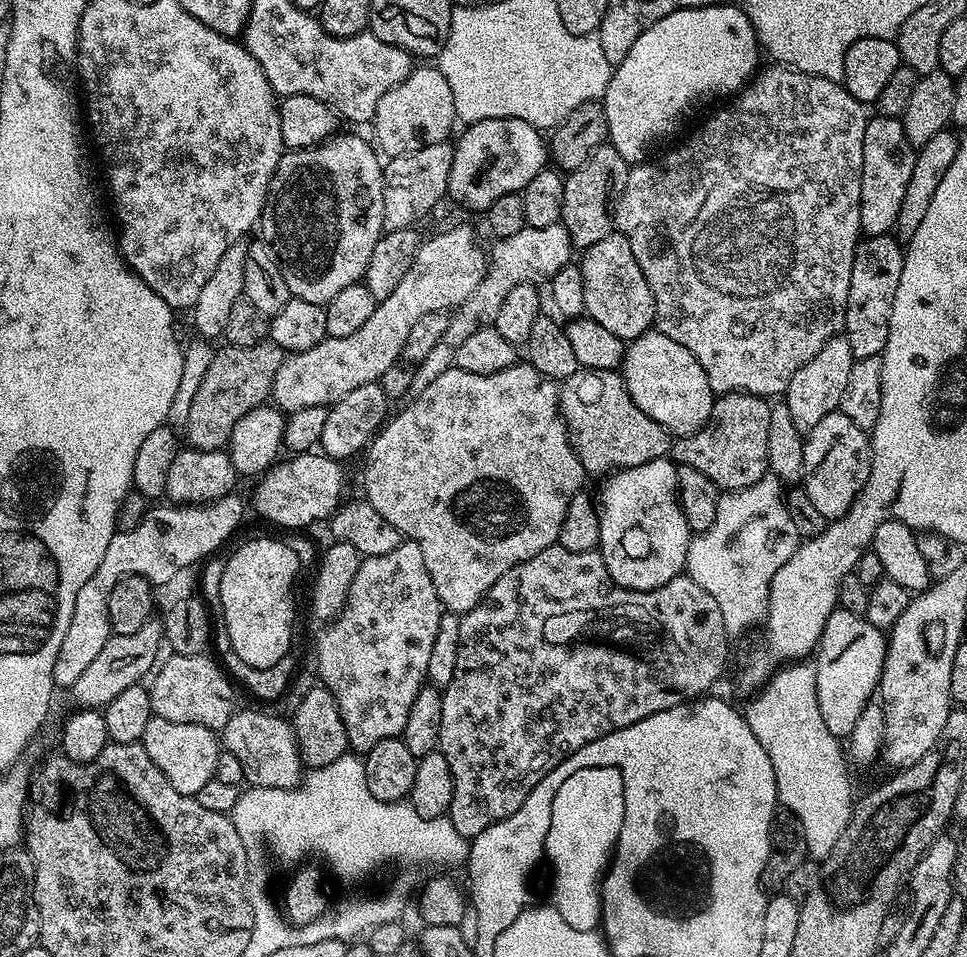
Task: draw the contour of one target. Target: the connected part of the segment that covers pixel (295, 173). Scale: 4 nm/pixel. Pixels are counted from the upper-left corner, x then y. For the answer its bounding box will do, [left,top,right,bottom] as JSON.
[258,134,385,306]

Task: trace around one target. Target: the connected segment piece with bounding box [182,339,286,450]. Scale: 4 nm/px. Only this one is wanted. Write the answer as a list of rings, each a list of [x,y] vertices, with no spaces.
[[[271,339],[264,340],[258,346],[231,346],[216,348],[214,358],[210,362],[210,370],[206,370],[206,378],[202,378],[202,386],[198,386],[198,394],[194,394],[194,403],[190,406],[190,418],[186,418],[182,429],[187,447],[198,450],[223,449],[228,442],[234,422],[242,418],[242,414],[250,414],[250,410],[260,407],[271,397],[274,374],[278,374],[278,366],[286,358],[286,353]]]

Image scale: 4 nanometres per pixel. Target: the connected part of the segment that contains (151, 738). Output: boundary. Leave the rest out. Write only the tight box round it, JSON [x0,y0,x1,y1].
[140,714,222,796]

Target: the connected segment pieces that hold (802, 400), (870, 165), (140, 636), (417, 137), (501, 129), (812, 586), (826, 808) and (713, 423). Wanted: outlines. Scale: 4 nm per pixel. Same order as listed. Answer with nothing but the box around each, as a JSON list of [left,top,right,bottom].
[[782,334,853,434],[860,115,917,236],[70,618,163,710],[375,66,456,157],[448,119,550,212],[762,491,896,656],[746,662,854,862],[671,392,772,492]]

